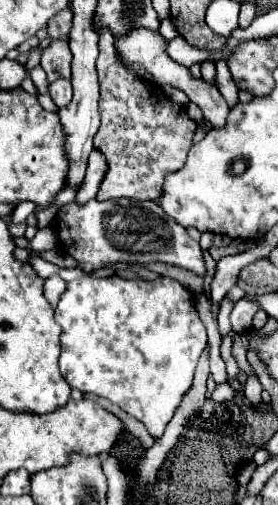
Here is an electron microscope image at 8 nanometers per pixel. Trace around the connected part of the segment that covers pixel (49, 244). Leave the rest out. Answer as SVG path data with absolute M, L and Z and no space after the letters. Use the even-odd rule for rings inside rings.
M40 228L36 232L36 236L30 240L30 248L36 254L46 252L46 250L54 250L56 248L56 234L54 234L54 230L52 228Z

